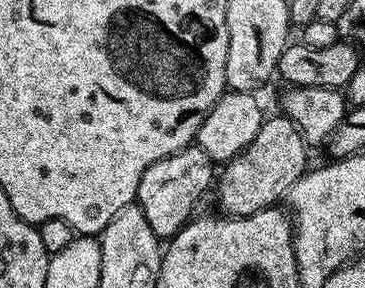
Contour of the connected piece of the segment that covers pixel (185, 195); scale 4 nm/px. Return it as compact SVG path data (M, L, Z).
M191 146L164 158L160 162L152 162L148 170L144 170L144 178L140 178L138 187L139 208L144 210L144 218L148 218L148 226L159 238L169 238L190 223L195 215L194 207L202 200L206 191L211 191L216 180L216 164L196 146Z

